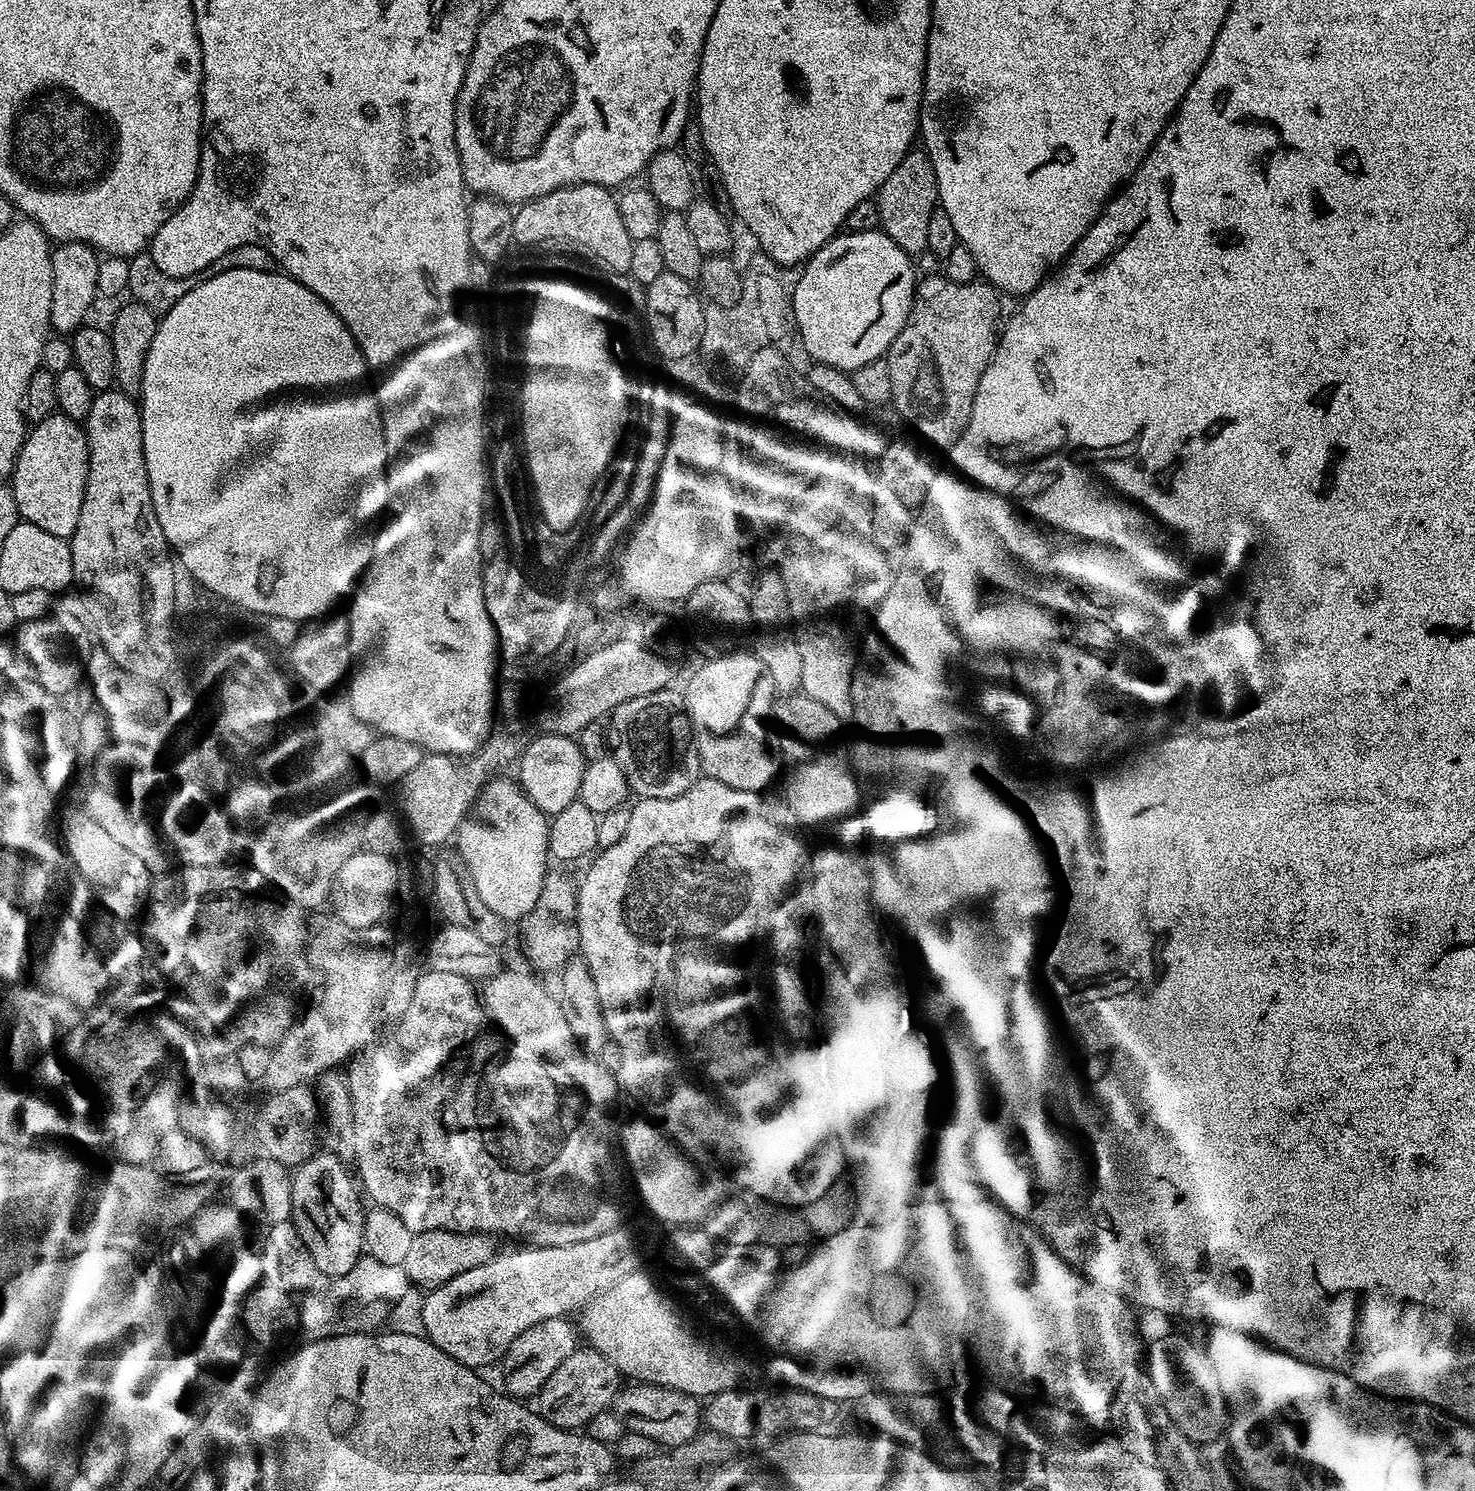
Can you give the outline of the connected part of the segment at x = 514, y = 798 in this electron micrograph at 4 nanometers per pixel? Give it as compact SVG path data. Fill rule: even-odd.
M500 779L489 780L481 789L474 805L474 816L480 820L465 818L461 821L454 845L464 859L467 879L472 881L472 889L478 898L482 898L482 902L505 922L518 922L530 914L534 902L538 902L542 882L550 871L549 817L528 800L515 779Z

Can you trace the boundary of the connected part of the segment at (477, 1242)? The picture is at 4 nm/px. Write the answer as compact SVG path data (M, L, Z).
M441 1228L417 1232L410 1242L403 1268L415 1287L431 1290L450 1282L450 1278L458 1278L458 1274L466 1274L466 1270L474 1270L474 1266L493 1260L498 1254L496 1243L497 1237L486 1232L451 1232Z

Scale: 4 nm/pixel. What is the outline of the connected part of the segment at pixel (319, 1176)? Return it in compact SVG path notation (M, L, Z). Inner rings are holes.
M321 1151L293 1171L292 1222L314 1257L320 1275L347 1274L364 1252L364 1214L361 1189L347 1163L329 1151Z

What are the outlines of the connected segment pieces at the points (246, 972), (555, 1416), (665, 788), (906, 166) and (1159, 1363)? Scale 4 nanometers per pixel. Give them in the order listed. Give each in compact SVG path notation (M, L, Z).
M225 862L223 864L215 864L214 866L183 866L177 867L177 872L173 870L165 871L163 874L157 875L152 882L152 891L150 899L146 905L146 915L143 917L144 928L142 927L142 936L146 941L147 947L156 955L156 964L160 967L160 972L168 980L173 980L177 984L179 991L183 995L190 998L190 1002L194 1002L206 1014L206 1018L210 1018L210 1022L214 1022L216 1027L224 1030L227 1024L231 1022L236 1027L237 1041L245 1044L266 1044L274 1046L286 1034L286 1030L290 1027L294 1019L292 1013L292 991L300 984L300 975L309 971L308 957L306 949L308 946L308 926L306 923L305 909L299 908L288 895L283 892L277 892L275 888L269 884L268 879L262 874L258 874L258 870L254 870L251 866L243 866L239 868L233 862Z
M580 1346L562 1362L562 1366L558 1366L558 1370L554 1370L554 1374L550 1374L550 1378L546 1378L546 1386L536 1393L534 1404L546 1422L559 1428L580 1430L599 1412L611 1409L621 1387L622 1373L601 1352L595 1352L591 1346Z
M667 687L642 694L642 698L630 698L610 714L616 736L607 737L607 747L622 766L629 789L640 798L674 798L702 776L683 695L672 691Z
M923 150L908 152L894 166L890 178L882 182L882 186L874 197L878 206L880 228L903 252L919 254L927 249L926 233L930 223L930 214L938 206L938 178L934 174L934 166L928 153Z
M1164 1336L1149 1346L1146 1371L1150 1382L1154 1382L1154 1388L1158 1390L1170 1418L1174 1418L1174 1422L1188 1435L1189 1440L1197 1445L1207 1446L1219 1441L1225 1435L1230 1415L1228 1401L1224 1399L1220 1379L1203 1343L1195 1344L1188 1336Z

